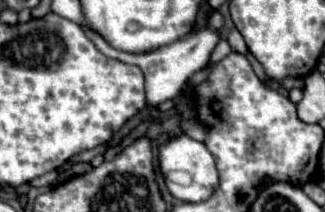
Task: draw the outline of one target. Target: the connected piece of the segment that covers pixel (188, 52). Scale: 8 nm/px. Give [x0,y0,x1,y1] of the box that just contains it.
[82,26,220,108]

